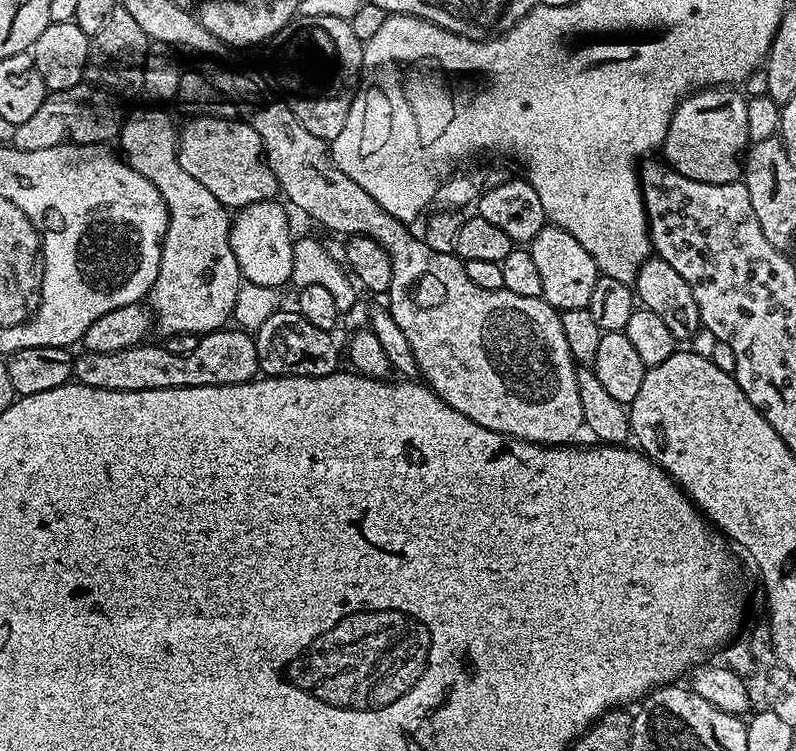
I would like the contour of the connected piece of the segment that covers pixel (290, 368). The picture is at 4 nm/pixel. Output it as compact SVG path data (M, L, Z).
M277 310L270 314L254 332L258 350L258 366L264 376L301 376L318 378L334 374L341 367L342 352L336 349L335 335L326 329L318 329L299 311Z

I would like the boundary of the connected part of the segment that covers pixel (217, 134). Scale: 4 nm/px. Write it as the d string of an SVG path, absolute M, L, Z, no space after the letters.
M209 114L186 121L178 132L176 153L178 162L182 162L182 170L186 170L190 178L202 182L202 186L206 186L206 190L210 190L210 194L214 194L214 198L229 210L277 199L280 192L274 170L270 170L264 156L262 138L258 138L258 130L243 118Z

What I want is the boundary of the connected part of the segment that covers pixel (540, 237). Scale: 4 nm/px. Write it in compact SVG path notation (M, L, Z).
M548 224L542 230L538 230L538 234L531 240L530 251L538 275L542 278L542 299L550 307L560 312L588 307L598 269L594 258L586 254L582 242L578 242L574 234L566 234L566 230L562 230L556 224Z

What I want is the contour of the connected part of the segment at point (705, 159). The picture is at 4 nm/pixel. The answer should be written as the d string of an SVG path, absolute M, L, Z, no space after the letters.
M709 86L683 97L670 118L670 126L662 145L667 167L686 178L694 178L694 182L737 183L742 176L742 157L750 144L746 130L747 105L747 99L732 86Z

